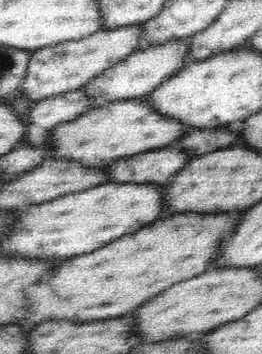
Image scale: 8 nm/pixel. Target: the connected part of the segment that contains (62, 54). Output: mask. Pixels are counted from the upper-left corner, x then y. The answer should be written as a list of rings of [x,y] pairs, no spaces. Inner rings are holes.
[[[138,25],[118,29],[107,29],[94,36],[79,41],[66,41],[59,45],[47,46],[31,53],[26,76],[20,83],[23,97],[39,102],[49,97],[82,89],[96,77],[102,76],[106,69],[124,61],[141,50],[143,29]]]

